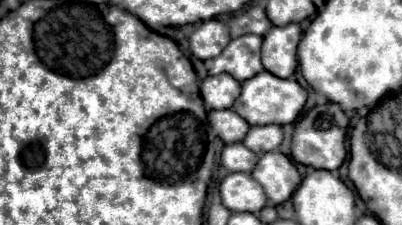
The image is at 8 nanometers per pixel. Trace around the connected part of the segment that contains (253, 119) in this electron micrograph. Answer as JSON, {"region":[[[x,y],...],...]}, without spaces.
{"region":[[[268,71],[254,75],[242,83],[242,93],[232,109],[248,121],[248,125],[286,125],[294,123],[300,109],[306,103],[306,91],[294,79],[280,79]]]}

